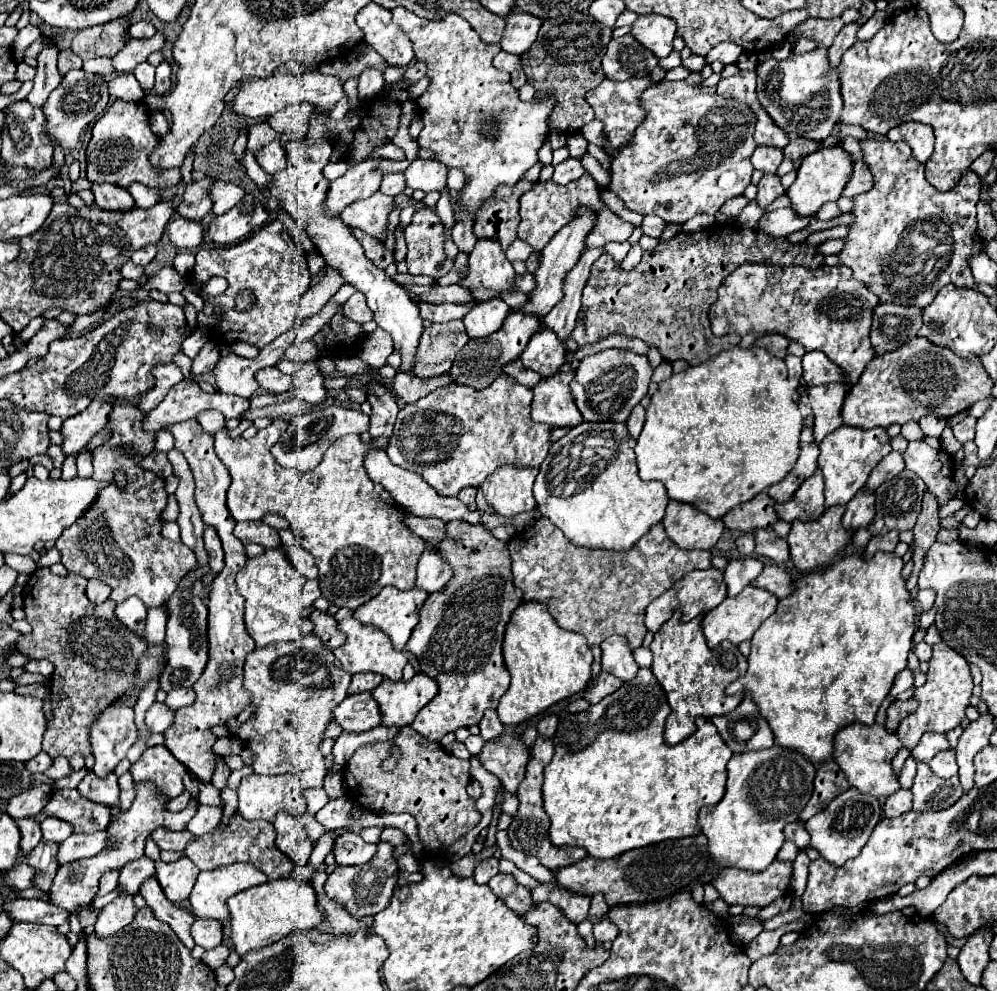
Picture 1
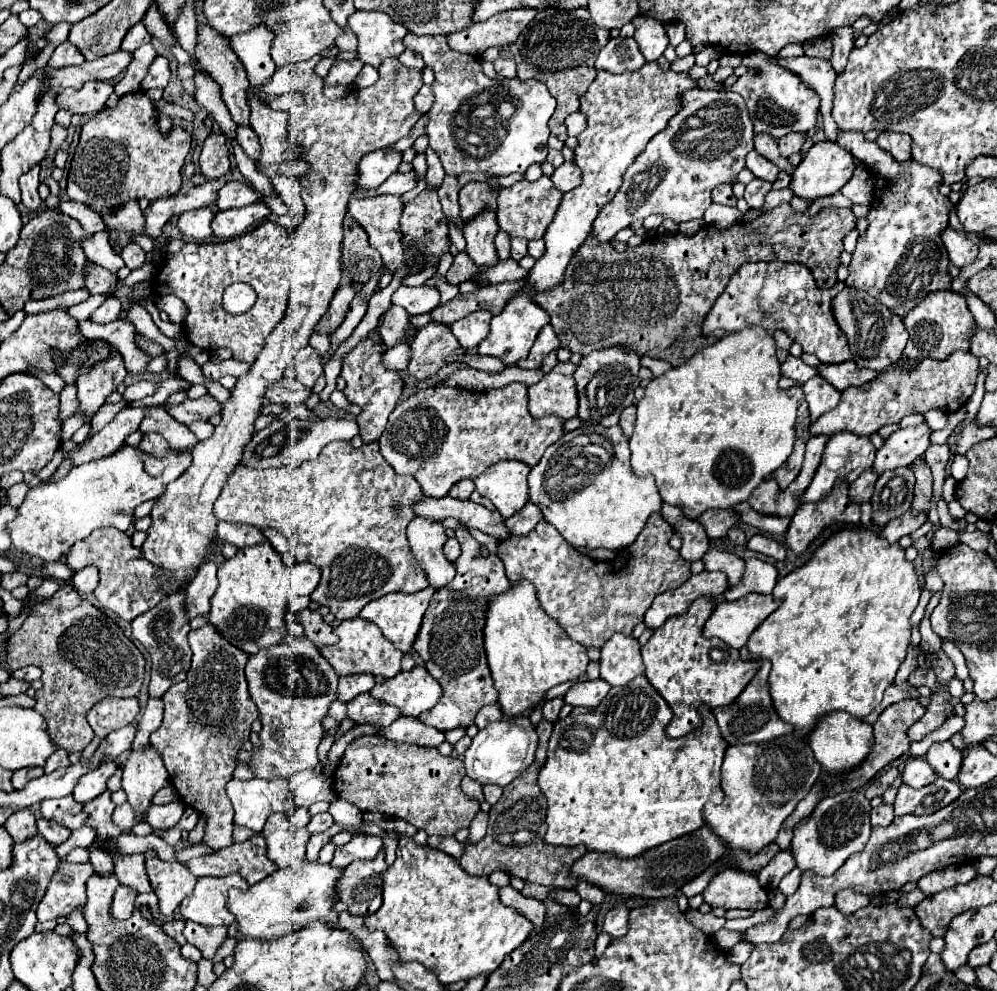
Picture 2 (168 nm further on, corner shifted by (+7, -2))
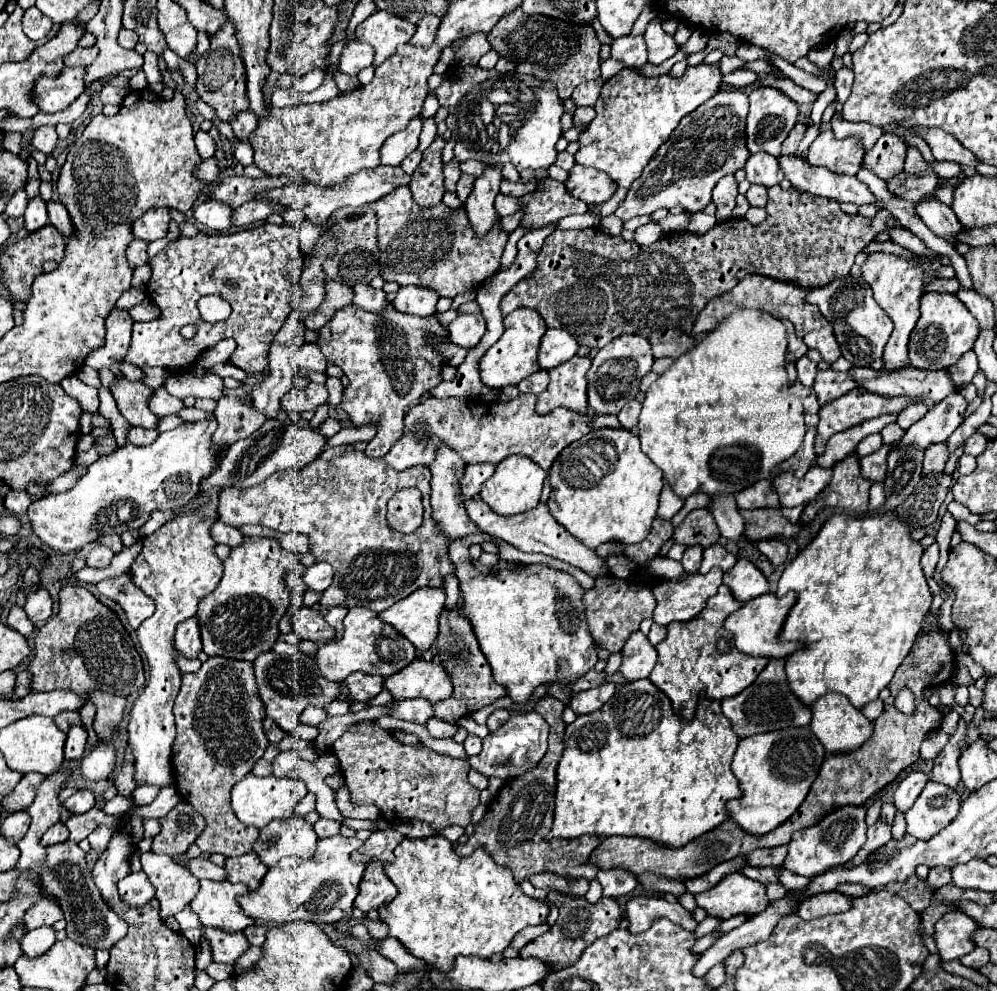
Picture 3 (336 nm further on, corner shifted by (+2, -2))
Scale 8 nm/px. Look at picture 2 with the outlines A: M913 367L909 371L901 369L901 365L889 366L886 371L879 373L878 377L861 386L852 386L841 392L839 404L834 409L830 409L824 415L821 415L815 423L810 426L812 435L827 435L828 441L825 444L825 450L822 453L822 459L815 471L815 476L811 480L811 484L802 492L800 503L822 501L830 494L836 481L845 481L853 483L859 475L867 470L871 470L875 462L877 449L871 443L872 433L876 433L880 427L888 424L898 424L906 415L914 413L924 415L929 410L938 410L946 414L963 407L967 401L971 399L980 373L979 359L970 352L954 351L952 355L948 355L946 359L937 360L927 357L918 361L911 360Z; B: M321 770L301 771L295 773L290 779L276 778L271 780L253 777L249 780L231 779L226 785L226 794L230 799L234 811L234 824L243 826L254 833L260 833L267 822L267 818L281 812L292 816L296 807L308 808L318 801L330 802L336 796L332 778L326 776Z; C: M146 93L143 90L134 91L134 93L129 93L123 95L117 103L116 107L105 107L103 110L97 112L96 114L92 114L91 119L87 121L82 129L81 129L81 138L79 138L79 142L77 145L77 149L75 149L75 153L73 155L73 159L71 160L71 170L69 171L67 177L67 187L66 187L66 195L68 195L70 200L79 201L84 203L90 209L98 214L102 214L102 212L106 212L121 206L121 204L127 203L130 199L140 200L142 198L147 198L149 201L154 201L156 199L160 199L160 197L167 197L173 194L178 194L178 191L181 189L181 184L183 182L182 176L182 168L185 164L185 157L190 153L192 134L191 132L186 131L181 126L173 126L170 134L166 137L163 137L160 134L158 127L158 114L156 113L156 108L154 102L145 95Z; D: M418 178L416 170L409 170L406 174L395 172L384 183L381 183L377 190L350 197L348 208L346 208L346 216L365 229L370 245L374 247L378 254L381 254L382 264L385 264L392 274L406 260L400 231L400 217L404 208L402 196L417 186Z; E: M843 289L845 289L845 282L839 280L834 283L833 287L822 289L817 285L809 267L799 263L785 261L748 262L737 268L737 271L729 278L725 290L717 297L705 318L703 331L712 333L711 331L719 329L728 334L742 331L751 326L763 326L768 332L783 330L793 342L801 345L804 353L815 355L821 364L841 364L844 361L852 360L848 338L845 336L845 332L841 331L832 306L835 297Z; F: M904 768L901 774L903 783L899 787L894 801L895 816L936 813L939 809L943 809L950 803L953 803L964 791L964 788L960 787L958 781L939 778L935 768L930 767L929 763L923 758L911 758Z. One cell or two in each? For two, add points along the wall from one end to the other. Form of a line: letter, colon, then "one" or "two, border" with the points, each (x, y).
A: two, border (869, 435), (857, 434), (847, 429), (835, 431), (828, 436)
B: two, border (290, 779), (293, 803), (296, 806)
C: one
D: two, border (355, 196), (366, 197), (384, 193), (401, 196)
E: one
F: two, border (938, 778), (920, 787), (914, 787), (907, 782), (903, 782)

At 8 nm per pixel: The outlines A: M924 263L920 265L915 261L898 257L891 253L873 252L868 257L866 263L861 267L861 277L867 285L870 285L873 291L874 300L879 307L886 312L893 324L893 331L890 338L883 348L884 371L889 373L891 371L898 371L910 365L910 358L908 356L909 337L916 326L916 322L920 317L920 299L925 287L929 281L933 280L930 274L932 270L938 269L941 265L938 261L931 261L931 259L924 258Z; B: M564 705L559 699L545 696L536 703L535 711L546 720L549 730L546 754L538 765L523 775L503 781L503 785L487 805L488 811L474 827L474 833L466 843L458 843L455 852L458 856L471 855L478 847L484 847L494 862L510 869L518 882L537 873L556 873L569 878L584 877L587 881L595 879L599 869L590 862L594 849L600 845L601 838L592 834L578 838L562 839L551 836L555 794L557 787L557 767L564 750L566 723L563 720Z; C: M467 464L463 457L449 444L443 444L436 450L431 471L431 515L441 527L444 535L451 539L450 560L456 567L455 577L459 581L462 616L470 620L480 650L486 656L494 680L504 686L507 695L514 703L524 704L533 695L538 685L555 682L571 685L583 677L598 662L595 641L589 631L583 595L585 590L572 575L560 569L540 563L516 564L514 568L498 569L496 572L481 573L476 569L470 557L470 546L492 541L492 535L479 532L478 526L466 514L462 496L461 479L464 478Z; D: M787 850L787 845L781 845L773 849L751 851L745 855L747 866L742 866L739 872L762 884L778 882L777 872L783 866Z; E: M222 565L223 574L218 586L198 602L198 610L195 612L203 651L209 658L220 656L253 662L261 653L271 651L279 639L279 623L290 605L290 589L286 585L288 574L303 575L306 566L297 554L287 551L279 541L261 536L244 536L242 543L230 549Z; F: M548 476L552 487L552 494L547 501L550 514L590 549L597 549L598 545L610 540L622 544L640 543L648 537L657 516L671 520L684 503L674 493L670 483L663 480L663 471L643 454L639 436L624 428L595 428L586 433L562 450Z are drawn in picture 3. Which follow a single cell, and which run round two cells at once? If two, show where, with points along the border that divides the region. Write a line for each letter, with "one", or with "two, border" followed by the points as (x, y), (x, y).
A: one
B: one
C: two, border (478, 532), (474, 531), (451, 540)
D: two, border (747, 865), (763, 866), (779, 867)
E: one
F: two, border (664, 481), (658, 496), (657, 515)

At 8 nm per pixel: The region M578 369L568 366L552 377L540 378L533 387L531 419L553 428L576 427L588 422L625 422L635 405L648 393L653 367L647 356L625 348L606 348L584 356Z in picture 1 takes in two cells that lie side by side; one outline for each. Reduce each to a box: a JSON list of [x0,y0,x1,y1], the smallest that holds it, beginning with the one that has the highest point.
[[570,348,653,422],[531,366,583,428]]

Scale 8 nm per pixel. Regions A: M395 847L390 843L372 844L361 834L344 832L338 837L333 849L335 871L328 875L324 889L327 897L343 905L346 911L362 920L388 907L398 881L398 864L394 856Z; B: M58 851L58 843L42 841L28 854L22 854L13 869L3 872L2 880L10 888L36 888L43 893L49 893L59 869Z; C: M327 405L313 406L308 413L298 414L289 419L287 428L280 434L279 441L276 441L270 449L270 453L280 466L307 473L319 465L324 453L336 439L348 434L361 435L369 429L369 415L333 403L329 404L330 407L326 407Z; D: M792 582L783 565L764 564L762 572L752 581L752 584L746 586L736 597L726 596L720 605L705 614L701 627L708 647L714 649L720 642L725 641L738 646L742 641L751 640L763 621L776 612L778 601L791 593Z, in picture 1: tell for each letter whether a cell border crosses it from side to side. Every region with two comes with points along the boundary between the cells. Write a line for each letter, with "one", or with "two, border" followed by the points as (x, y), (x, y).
A: two, border (377, 844), (376, 851), (369, 860), (361, 864), (339, 864), (337, 866)
B: two, border (20, 858), (35, 871), (33, 887)
C: one
D: two, border (750, 584), (768, 590), (778, 600)

